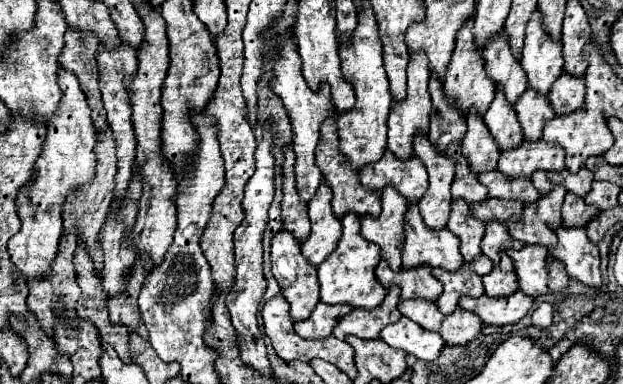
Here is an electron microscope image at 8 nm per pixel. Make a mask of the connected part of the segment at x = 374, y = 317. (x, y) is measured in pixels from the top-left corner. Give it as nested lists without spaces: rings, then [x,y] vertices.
[[[397,285],[387,291],[385,303],[381,303],[377,309],[351,309],[341,321],[337,323],[337,329],[333,329],[333,335],[337,339],[345,339],[347,335],[357,335],[361,339],[377,339],[381,329],[389,323],[395,323],[401,313],[397,311],[397,301],[401,299],[401,289]]]

